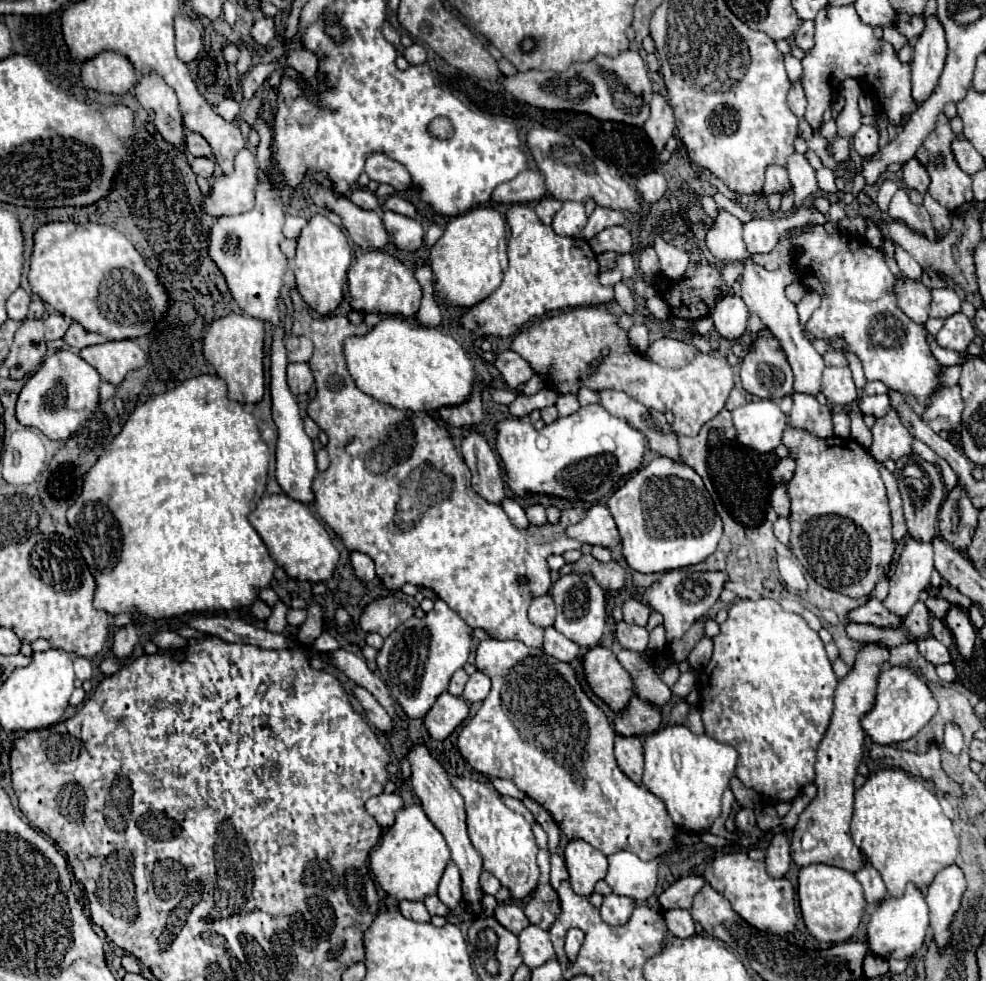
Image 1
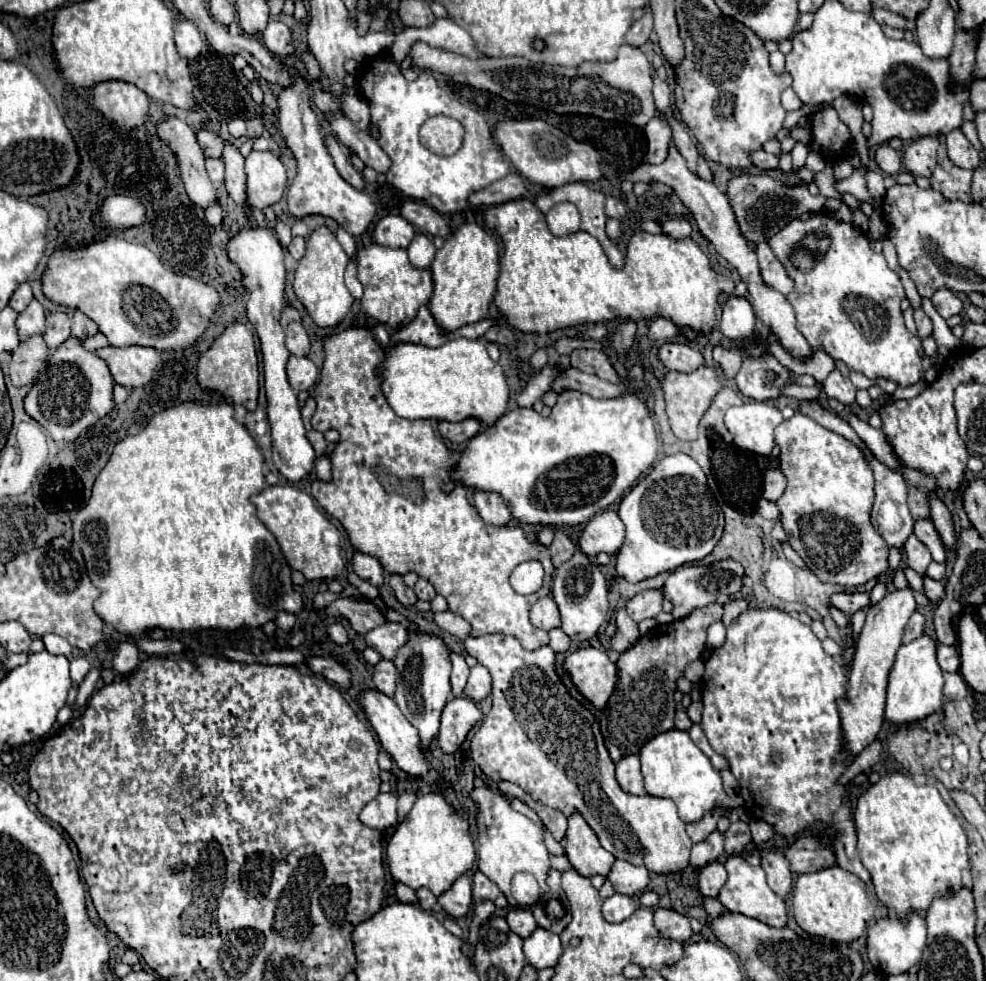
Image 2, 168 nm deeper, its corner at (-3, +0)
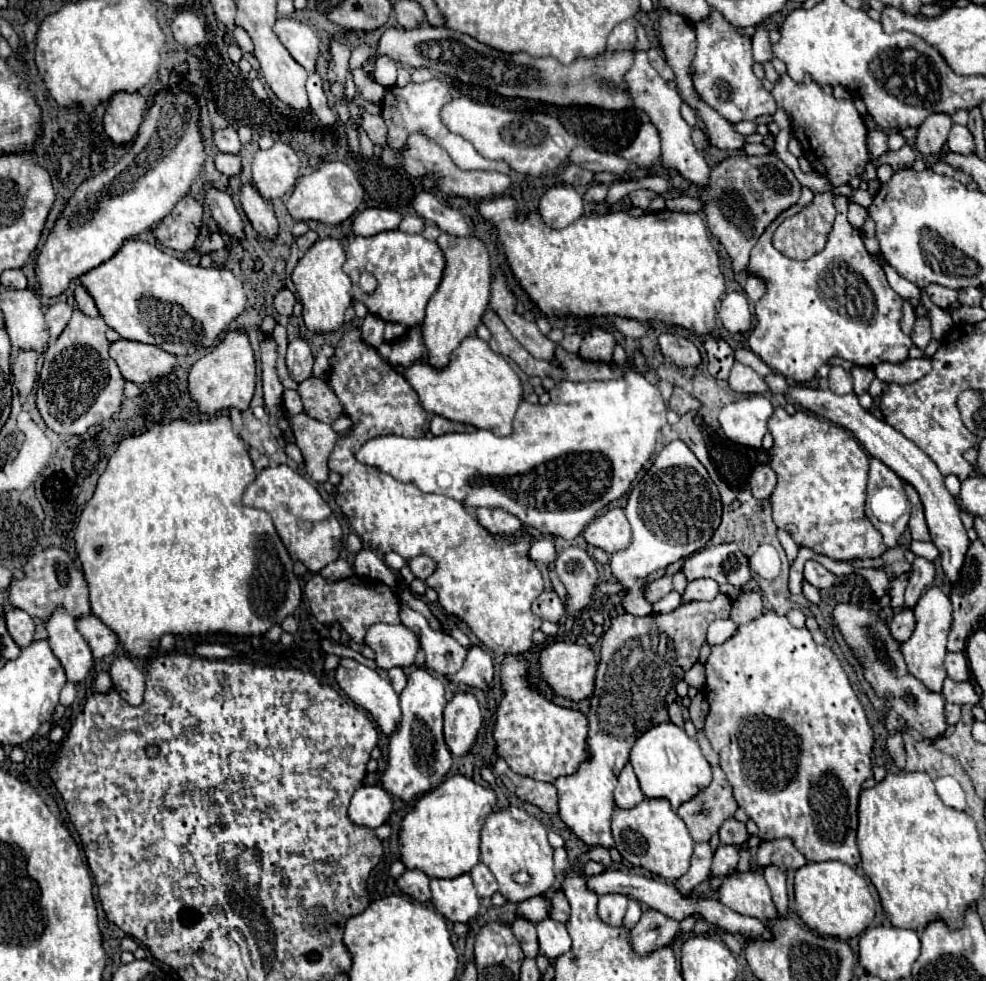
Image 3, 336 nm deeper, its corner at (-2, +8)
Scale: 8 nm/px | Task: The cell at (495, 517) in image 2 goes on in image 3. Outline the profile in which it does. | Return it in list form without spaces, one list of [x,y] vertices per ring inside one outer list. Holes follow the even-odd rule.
[[[476,508],[476,518],[494,536],[512,536],[522,530],[522,522],[502,508]]]

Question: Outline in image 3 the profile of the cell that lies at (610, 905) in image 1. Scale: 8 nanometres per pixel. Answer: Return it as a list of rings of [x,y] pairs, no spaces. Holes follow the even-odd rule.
[[[604,894],[598,900],[598,916],[610,926],[620,926],[622,918],[626,914],[626,906],[628,906],[628,896]]]

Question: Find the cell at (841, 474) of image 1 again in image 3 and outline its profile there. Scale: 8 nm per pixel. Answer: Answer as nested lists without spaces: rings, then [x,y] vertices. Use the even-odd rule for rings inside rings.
[[[776,408],[776,412],[772,414],[772,420],[768,420],[768,430],[774,436],[774,446],[770,450],[770,456],[772,456],[770,466],[778,476],[778,484],[770,496],[774,524],[790,532],[792,540],[798,546],[806,546],[814,550],[816,554],[828,556],[838,562],[880,558],[888,548],[880,532],[872,526],[872,522],[864,514],[866,482],[868,482],[868,454],[864,446],[854,438],[854,434],[816,414],[798,410],[796,414],[790,416],[784,408]]]

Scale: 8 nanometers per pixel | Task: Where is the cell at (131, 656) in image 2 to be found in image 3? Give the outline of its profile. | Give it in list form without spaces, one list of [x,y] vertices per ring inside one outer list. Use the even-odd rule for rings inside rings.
[[[126,654],[118,656],[112,666],[110,666],[110,676],[114,682],[114,688],[120,692],[120,696],[136,706],[142,702],[144,696],[144,674],[142,670],[134,664],[134,660]]]

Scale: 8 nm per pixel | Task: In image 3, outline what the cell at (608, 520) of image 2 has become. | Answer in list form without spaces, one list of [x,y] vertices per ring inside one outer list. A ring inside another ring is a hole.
[[[612,508],[584,528],[584,540],[608,554],[630,544],[630,524],[622,508]]]

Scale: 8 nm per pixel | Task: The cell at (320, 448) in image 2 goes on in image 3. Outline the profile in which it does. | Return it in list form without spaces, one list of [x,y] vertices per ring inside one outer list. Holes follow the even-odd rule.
[[[300,412],[292,418],[292,430],[296,446],[300,448],[306,464],[306,472],[316,482],[328,480],[328,456],[338,440],[338,434],[332,430],[330,424],[310,418],[308,414]]]

